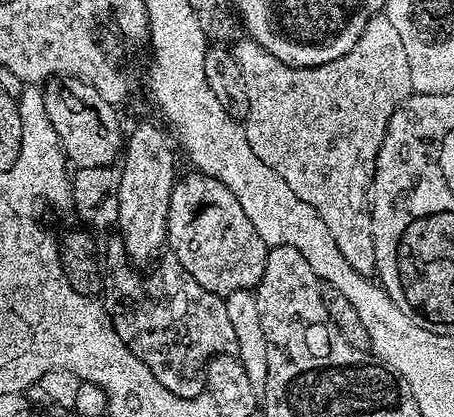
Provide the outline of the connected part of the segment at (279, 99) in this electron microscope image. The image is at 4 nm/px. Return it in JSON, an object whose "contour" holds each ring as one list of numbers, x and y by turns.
{"contour":[[378,16,367,24,367,28,363,28,363,32,359,36,359,40,355,40,355,48,351,48,351,52,339,56,339,60,331,60,322,66,308,66,307,68,283,64,279,60,275,60,275,56,267,53,252,38,245,36,242,39,242,42,237,47,233,46,231,51,237,58,239,68,243,72,245,99,249,102,248,108,243,111,243,125,245,135,255,152,255,156,259,156,259,160,263,160,263,164,267,164,267,168,271,168,276,174,283,176,287,188,291,188,291,192,295,192,295,196,299,196,299,200,303,200,303,204,311,207,319,216,319,220,323,220,323,224,327,224,327,229,331,231,331,237,334,238,335,244,339,244,339,252,343,252,347,264,351,264,351,268,355,272,366,276,372,275,377,268,375,264,375,240,371,232,373,173,377,171,379,148,383,144,383,136,387,132,387,124,391,120,391,116,409,99,410,94,414,93,411,84,411,64,407,64,407,52,403,49,403,39,399,36,398,30,392,26,391,20,387,20,384,16]]}

